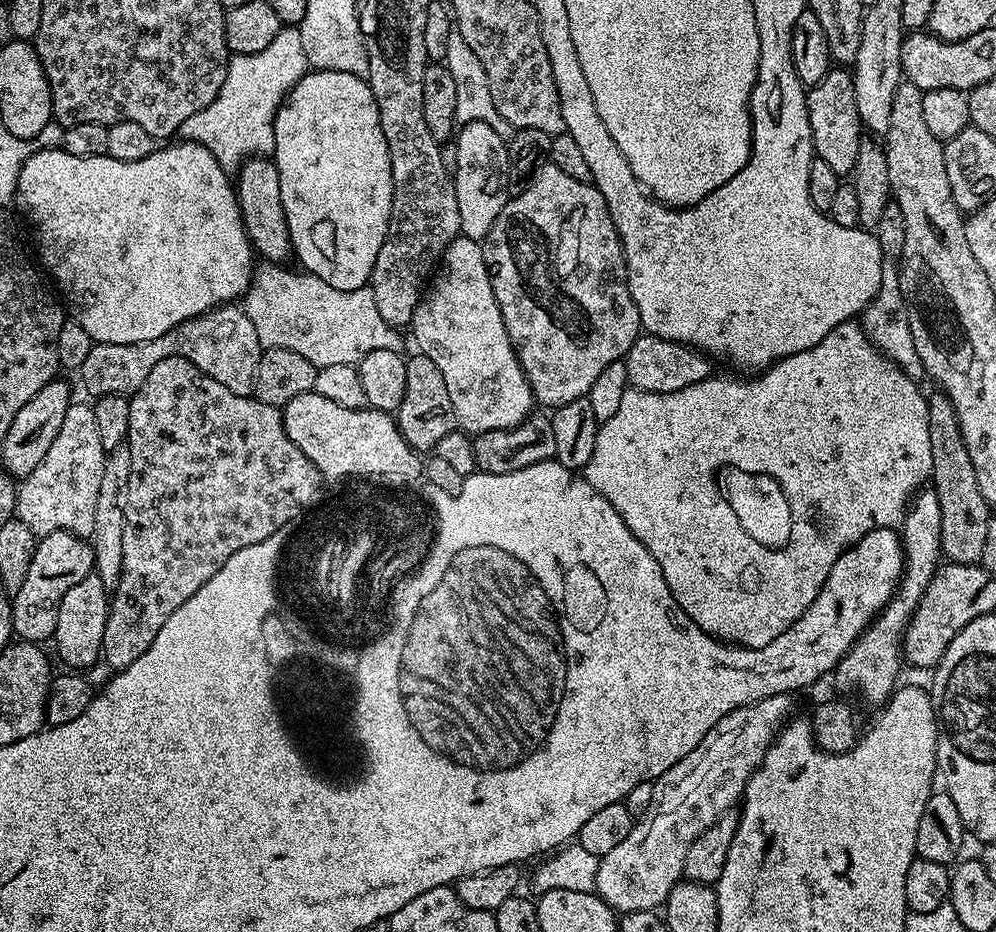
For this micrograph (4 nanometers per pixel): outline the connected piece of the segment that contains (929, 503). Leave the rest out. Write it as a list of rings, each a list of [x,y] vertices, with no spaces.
[[[921,490],[917,492],[909,503],[908,512],[904,516],[902,525],[904,575],[900,578],[900,584],[892,593],[890,602],[876,615],[872,625],[859,636],[856,645],[842,657],[840,665],[835,671],[835,675],[840,676],[841,686],[849,688],[852,692],[857,692],[868,704],[877,704],[877,706],[887,704],[892,693],[901,683],[900,664],[902,665],[904,635],[918,602],[922,602],[922,594],[926,590],[926,586],[930,586],[930,578],[936,573],[937,567],[941,563],[941,534],[942,506],[938,506],[935,491]]]

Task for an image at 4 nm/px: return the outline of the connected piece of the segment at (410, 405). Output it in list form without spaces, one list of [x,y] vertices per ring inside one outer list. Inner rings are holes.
[[[419,354],[409,355],[407,361],[406,394],[402,398],[402,406],[394,413],[394,419],[410,447],[424,454],[435,449],[436,444],[446,434],[457,431],[458,425],[454,406],[450,403],[450,394],[446,390],[446,382],[442,379],[438,366],[434,366],[430,358]]]

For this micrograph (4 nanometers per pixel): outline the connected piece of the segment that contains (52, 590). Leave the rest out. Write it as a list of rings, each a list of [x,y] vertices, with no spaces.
[[[66,530],[39,537],[34,558],[30,560],[30,571],[22,582],[22,590],[11,597],[13,633],[22,640],[51,641],[56,634],[58,606],[62,606],[62,597],[70,591],[70,586],[93,575],[95,566],[92,544],[85,537],[75,536]]]

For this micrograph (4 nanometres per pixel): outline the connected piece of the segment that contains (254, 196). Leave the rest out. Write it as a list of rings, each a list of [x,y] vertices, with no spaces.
[[[253,156],[240,165],[234,176],[234,204],[235,207],[236,204],[240,207],[240,220],[244,223],[244,232],[248,235],[249,242],[253,244],[251,247],[257,253],[260,251],[267,263],[287,265],[294,253],[282,206],[282,186],[278,182],[275,159]]]

